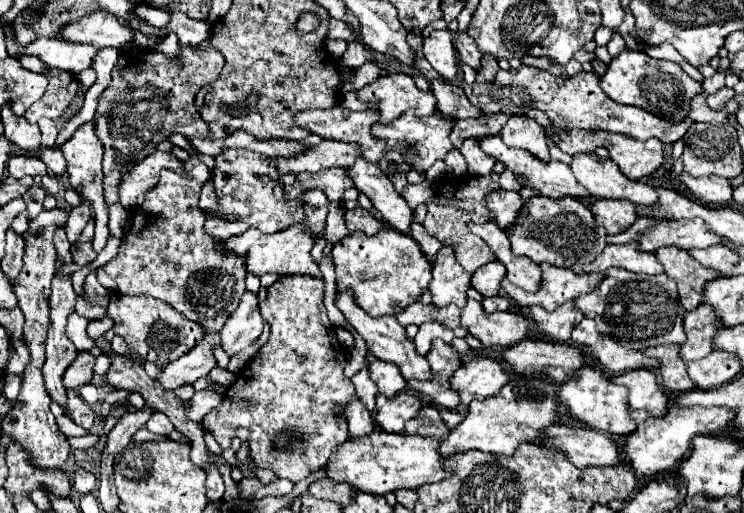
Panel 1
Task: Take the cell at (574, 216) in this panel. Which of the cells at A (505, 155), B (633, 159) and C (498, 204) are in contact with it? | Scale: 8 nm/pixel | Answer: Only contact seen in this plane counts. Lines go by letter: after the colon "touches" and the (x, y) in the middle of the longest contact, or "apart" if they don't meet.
A: touches (557, 197)
B: apart
C: touches (516, 216)

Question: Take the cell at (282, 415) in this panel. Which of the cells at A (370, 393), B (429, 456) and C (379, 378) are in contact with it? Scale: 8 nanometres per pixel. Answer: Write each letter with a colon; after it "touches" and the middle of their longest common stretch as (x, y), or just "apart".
A: touches (354, 387)
B: touches (335, 449)
C: apart

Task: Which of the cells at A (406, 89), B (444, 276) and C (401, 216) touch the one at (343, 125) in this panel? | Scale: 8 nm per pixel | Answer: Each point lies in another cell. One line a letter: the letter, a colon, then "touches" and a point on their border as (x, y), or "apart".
A: touches (378, 114)
B: apart
C: touches (367, 160)

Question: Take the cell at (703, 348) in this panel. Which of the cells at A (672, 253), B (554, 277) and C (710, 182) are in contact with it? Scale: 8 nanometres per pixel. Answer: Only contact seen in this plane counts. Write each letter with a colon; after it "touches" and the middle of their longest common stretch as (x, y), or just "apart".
A: touches (694, 308)
B: apart
C: apart

